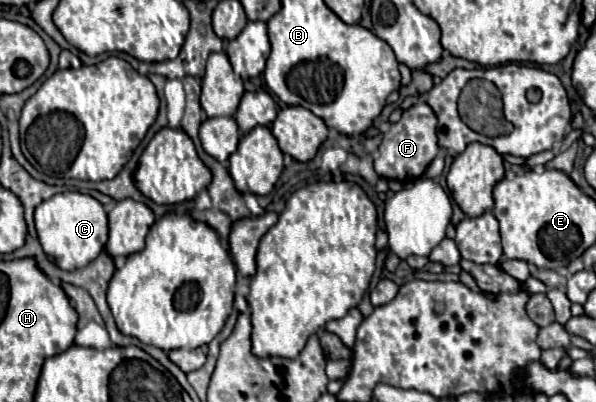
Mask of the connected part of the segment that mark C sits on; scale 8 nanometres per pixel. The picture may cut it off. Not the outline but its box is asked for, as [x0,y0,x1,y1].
[34,192,108,270]

